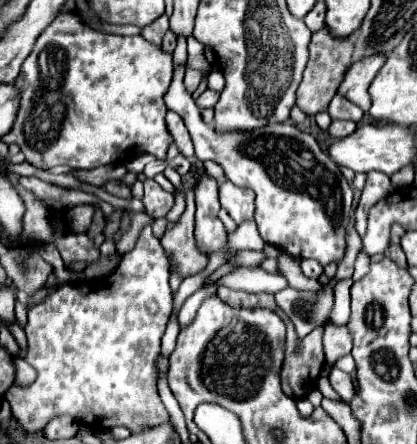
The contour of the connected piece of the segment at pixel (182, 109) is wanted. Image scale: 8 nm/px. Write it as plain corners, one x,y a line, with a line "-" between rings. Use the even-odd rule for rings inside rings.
174,64
172,82
164,94
164,102
168,110
180,114
188,126
188,132
194,142
198,160
214,160
224,168
224,174
236,186
244,186
256,192
256,224
262,240
284,250
296,258
314,258
322,266
332,260
340,262
346,250
344,228
348,224
348,212
352,206
352,188
342,176
336,162
318,146
318,142
308,134
298,130
292,122
268,124
256,132
232,132
232,134
216,134
214,128
206,126
200,118
200,110
194,104
190,92
184,86
184,66

